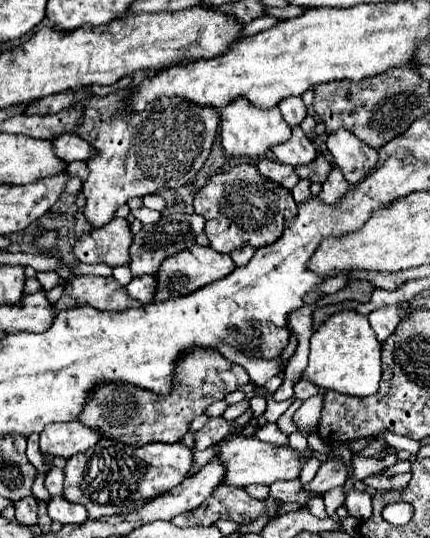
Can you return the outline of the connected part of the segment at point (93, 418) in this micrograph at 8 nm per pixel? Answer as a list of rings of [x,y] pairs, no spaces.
[[[201,350],[201,354],[193,354],[193,358],[181,366],[181,390],[173,390],[173,394],[161,398],[147,390],[137,390],[135,386],[101,386],[79,420],[89,426],[101,426],[105,438],[131,446],[143,446],[145,442],[179,442],[189,432],[191,422],[203,414],[209,404],[223,400],[229,392],[239,390],[247,382],[249,374],[243,366],[229,362],[215,350]]]

